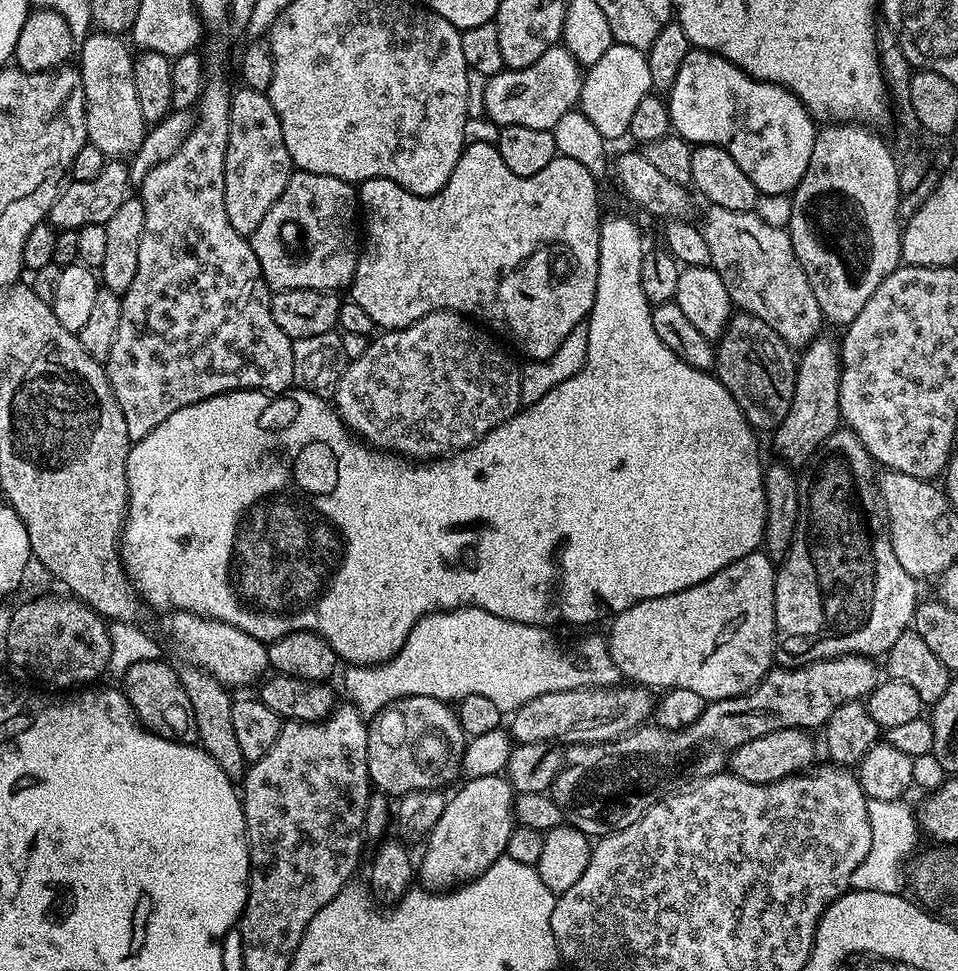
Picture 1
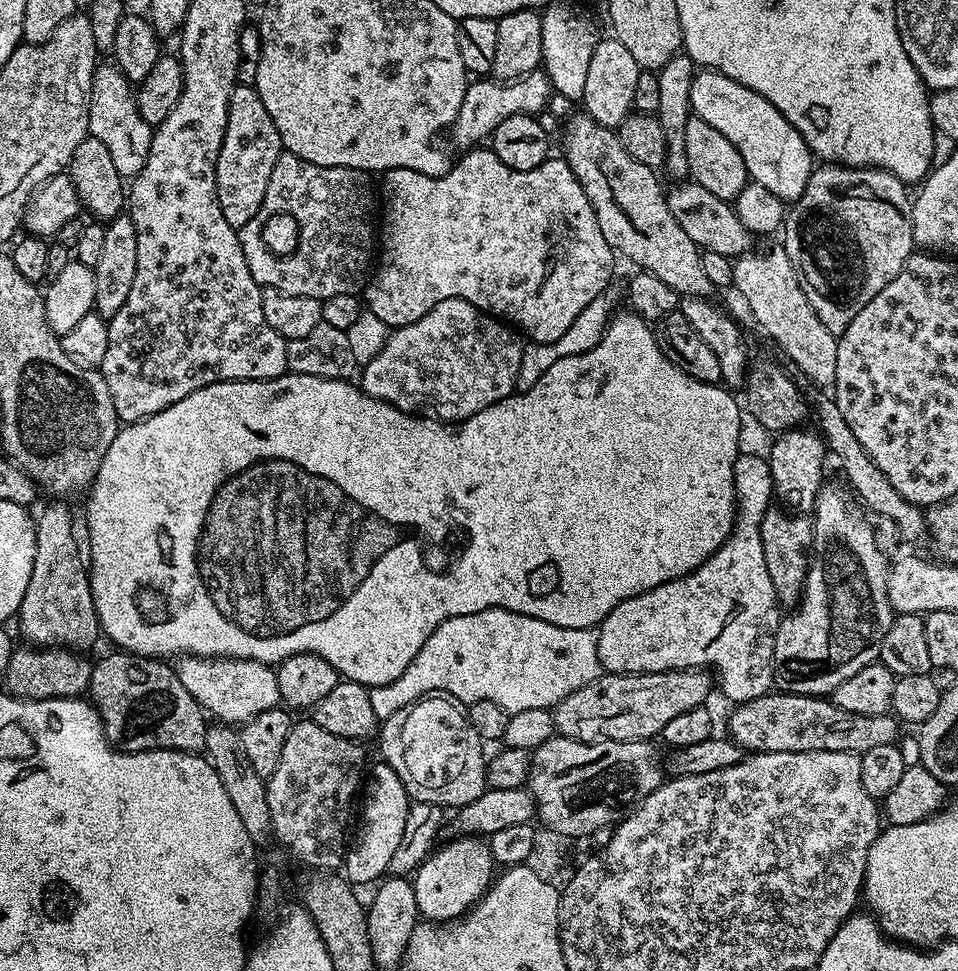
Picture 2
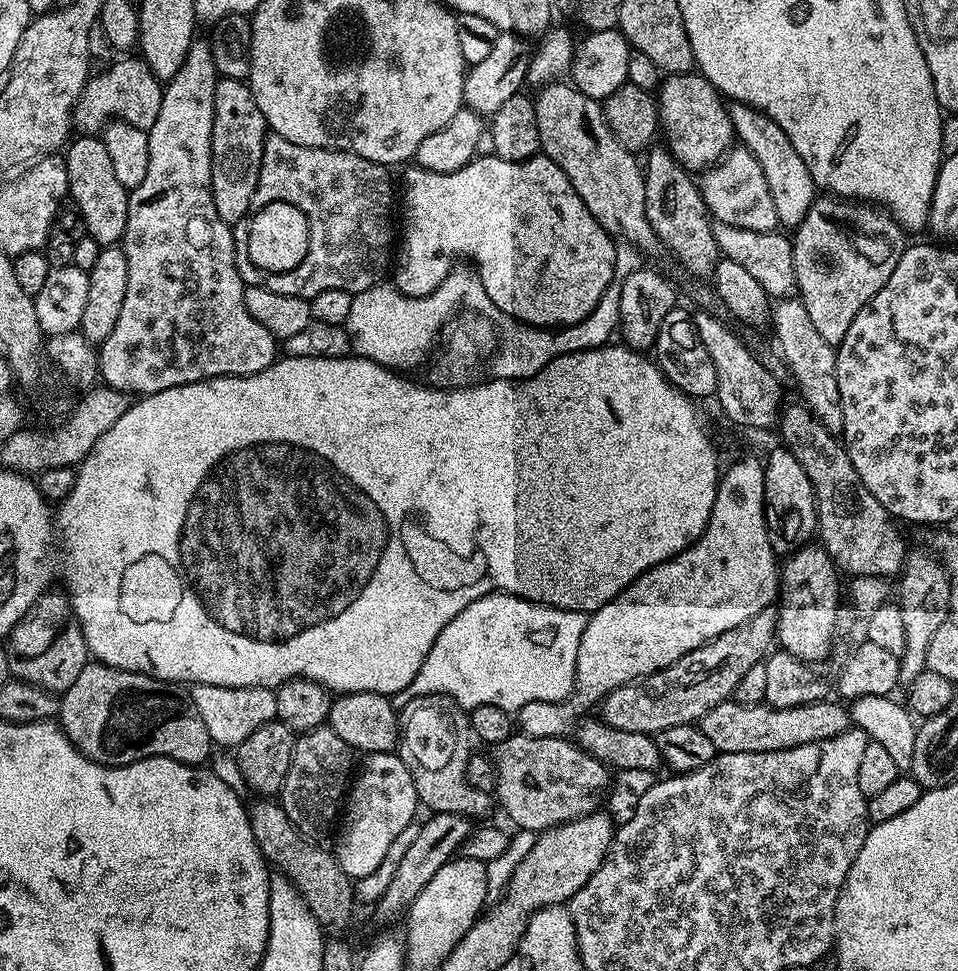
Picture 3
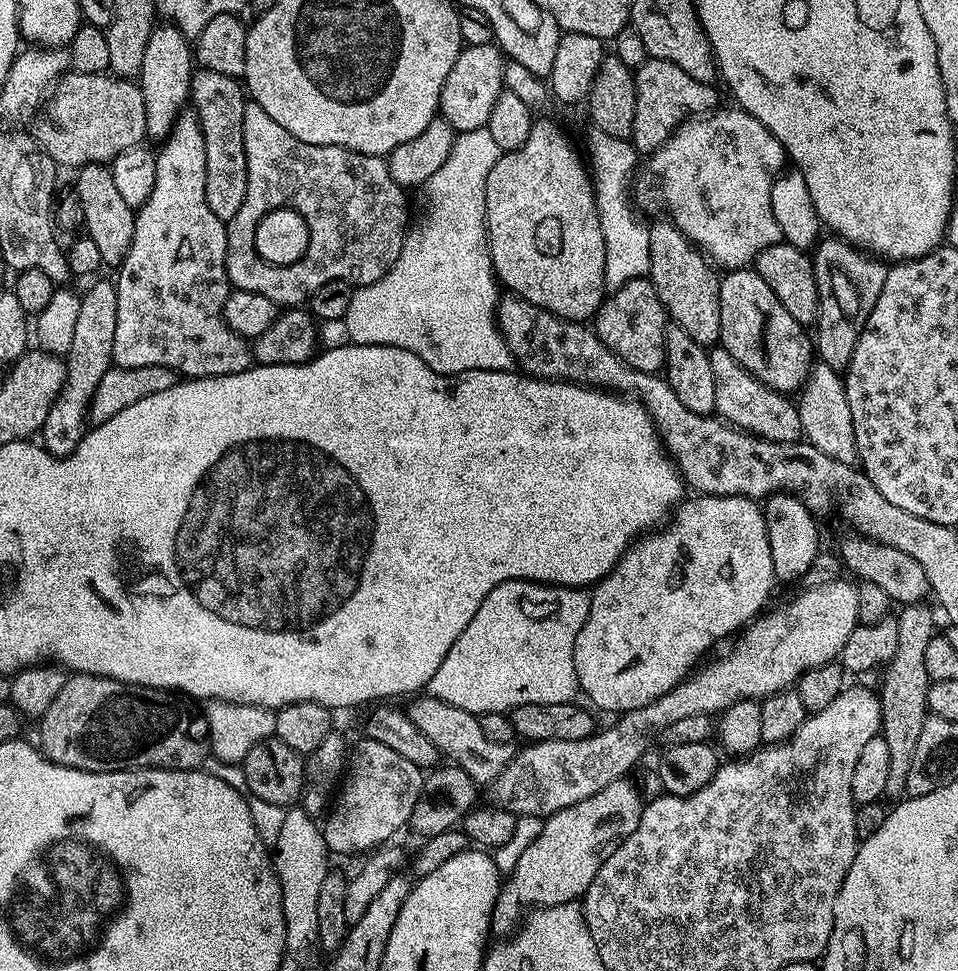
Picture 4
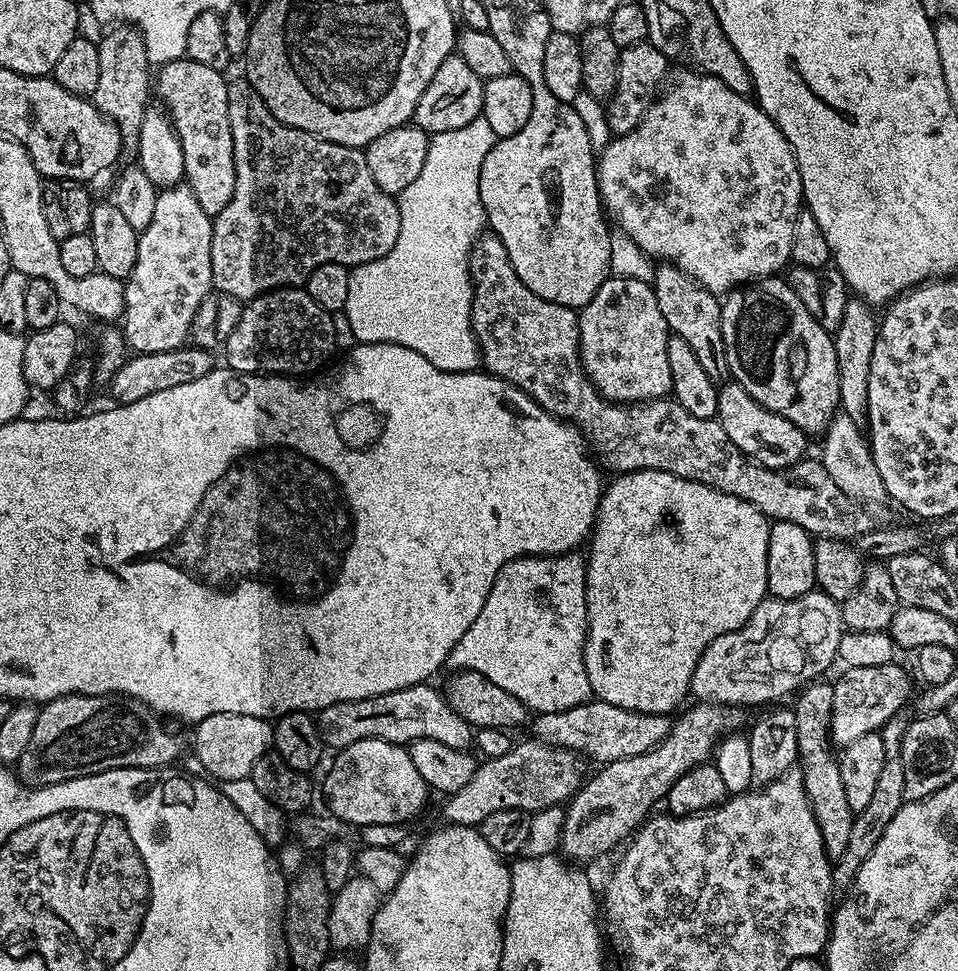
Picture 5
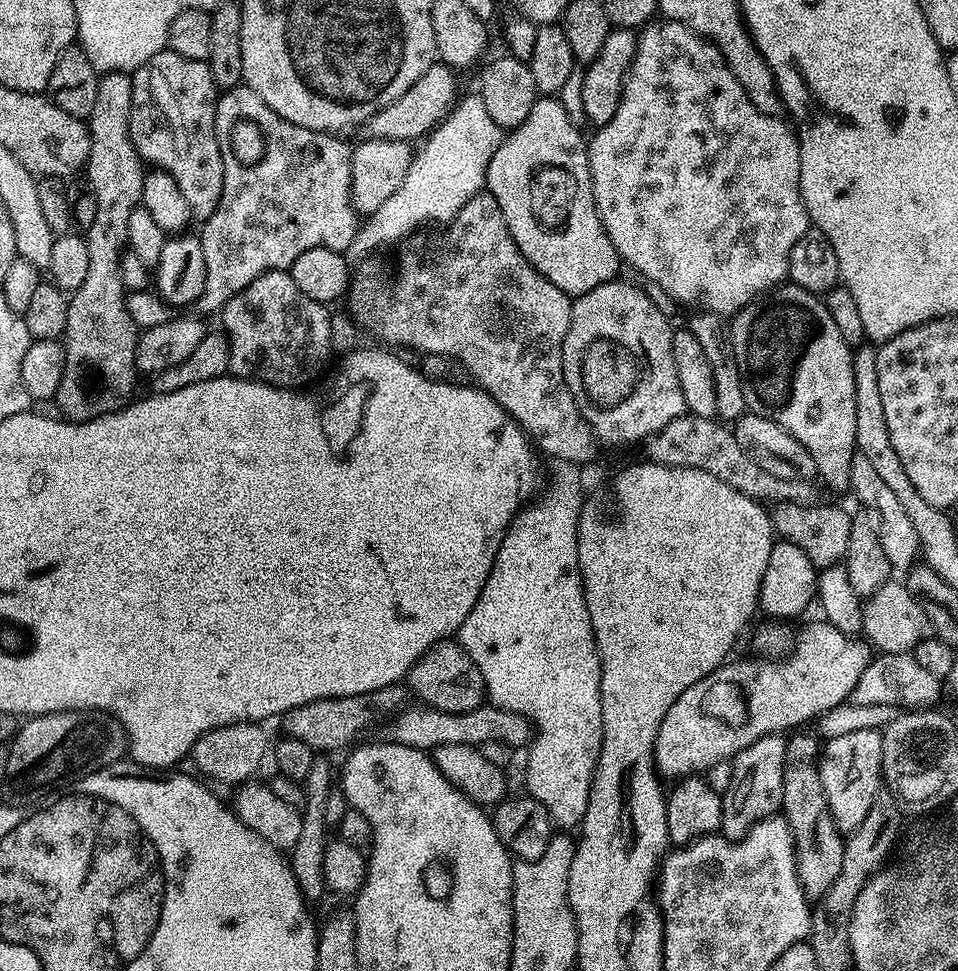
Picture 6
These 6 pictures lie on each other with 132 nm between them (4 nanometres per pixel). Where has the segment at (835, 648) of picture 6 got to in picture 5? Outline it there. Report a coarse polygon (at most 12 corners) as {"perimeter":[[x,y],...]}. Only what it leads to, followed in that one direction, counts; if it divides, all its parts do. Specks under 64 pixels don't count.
{"perimeter":[[695,703],[646,754],[603,765],[569,799],[572,862],[623,845],[705,763],[741,709]]}

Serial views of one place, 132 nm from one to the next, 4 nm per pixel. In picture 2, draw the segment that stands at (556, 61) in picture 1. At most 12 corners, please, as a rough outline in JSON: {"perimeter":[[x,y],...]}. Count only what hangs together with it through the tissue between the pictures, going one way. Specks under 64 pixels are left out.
{"perimeter":[[543,70],[473,79],[450,129],[459,150],[483,145],[519,112],[549,107]]}

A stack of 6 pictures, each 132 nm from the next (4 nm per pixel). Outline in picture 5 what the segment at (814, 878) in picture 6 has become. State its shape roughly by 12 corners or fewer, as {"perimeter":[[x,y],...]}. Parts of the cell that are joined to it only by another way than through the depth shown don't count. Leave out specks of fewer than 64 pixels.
{"perimeter":[[836,685],[795,693],[798,764],[829,859],[854,813],[832,742]]}

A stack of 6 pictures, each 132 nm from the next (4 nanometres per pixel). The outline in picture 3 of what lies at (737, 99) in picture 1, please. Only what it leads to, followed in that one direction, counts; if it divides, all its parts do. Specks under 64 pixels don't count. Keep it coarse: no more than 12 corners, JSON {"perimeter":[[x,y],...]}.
{"perimeter":[[748,104],[728,114],[766,174],[779,227],[796,229],[818,195],[782,126]]}

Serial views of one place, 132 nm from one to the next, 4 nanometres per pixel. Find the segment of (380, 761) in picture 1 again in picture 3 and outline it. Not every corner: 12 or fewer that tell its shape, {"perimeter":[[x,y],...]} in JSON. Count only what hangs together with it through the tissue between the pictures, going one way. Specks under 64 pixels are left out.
{"perimeter":[[450,696],[399,713],[398,754],[433,813],[483,821],[468,712]]}

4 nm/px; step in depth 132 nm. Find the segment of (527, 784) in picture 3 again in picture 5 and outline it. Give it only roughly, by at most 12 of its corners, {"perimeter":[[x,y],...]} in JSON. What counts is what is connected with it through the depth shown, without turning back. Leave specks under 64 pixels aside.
{"perimeter":[[431,683],[319,709],[329,749],[434,738],[474,729]]}

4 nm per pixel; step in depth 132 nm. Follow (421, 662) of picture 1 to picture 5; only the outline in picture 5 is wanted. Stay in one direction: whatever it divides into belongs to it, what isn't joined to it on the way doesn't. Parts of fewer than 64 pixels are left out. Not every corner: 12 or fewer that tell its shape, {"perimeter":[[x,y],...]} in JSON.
{"perimeter":[[519,556],[448,655],[533,713],[592,696],[586,560]]}

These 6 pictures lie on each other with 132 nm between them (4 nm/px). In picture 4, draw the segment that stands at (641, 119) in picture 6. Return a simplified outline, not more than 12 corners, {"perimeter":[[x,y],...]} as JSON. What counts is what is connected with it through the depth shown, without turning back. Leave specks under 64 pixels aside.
{"perimeter":[[717,107],[651,152],[657,202],[713,265],[781,243],[786,153]]}

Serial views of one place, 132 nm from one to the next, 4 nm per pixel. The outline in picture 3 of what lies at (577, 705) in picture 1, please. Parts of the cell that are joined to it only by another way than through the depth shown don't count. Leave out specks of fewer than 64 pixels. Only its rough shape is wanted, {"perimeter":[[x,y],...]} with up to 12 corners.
{"perimeter":[[776,613],[616,688],[599,719],[649,734],[696,724],[771,653]]}

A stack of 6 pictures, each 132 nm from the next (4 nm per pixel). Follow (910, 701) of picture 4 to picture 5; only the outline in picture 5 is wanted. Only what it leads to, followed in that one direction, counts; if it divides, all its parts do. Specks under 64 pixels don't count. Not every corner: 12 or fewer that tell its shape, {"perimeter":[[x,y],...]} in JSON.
{"perimeter":[[891,716],[879,731],[886,750],[866,810],[853,815],[850,842],[832,883],[851,888],[890,818],[906,802],[902,738],[909,717]]}

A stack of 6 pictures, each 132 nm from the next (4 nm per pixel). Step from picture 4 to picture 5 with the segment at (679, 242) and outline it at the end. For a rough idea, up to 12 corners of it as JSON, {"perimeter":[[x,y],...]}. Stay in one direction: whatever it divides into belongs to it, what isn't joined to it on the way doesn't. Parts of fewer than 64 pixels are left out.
{"perimeter":[[676,264],[651,280],[668,331],[729,379],[721,301]]}

